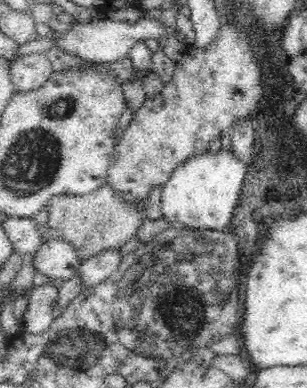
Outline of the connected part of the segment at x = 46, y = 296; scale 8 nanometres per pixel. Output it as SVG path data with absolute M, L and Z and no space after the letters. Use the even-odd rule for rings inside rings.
M50 281L44 286L33 286L25 295L29 300L27 312L23 315L21 332L40 334L53 323L53 303L59 295L60 282Z

